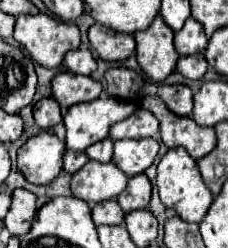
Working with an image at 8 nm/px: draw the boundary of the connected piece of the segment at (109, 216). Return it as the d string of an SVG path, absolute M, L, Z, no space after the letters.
M109 200L109 202L99 202L93 206L93 222L97 226L101 224L123 224L123 210L117 204L117 200Z

